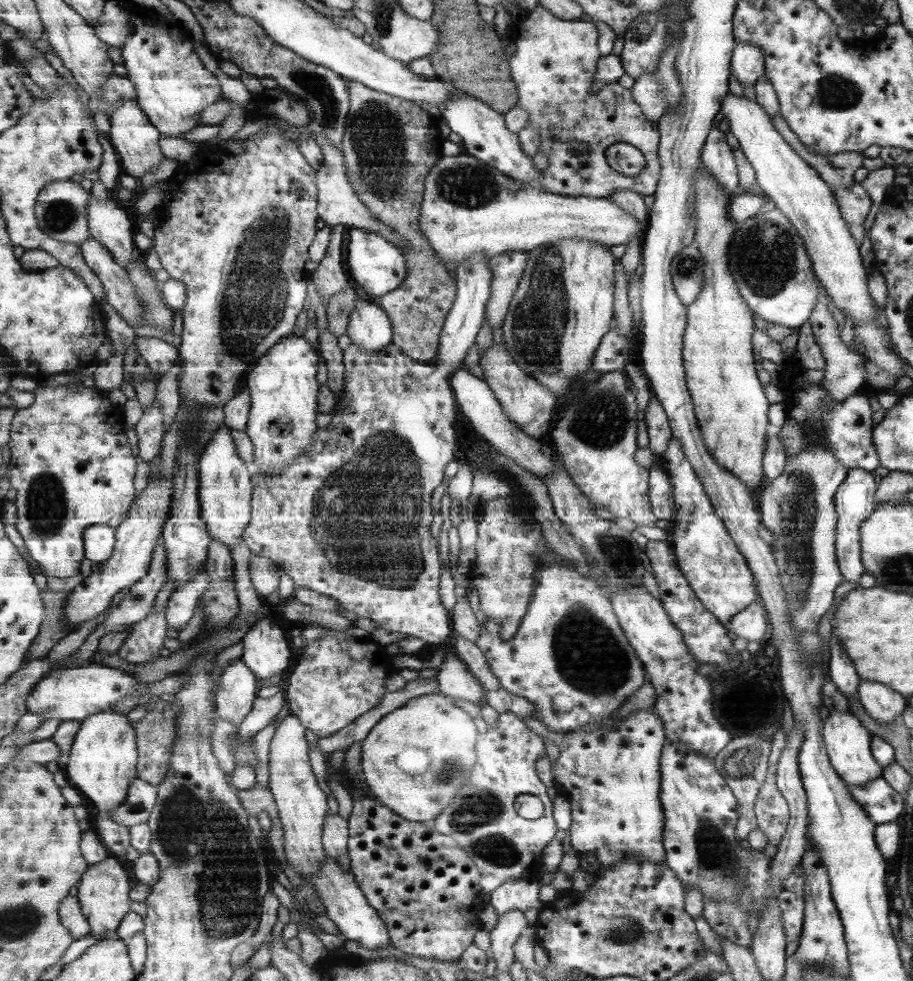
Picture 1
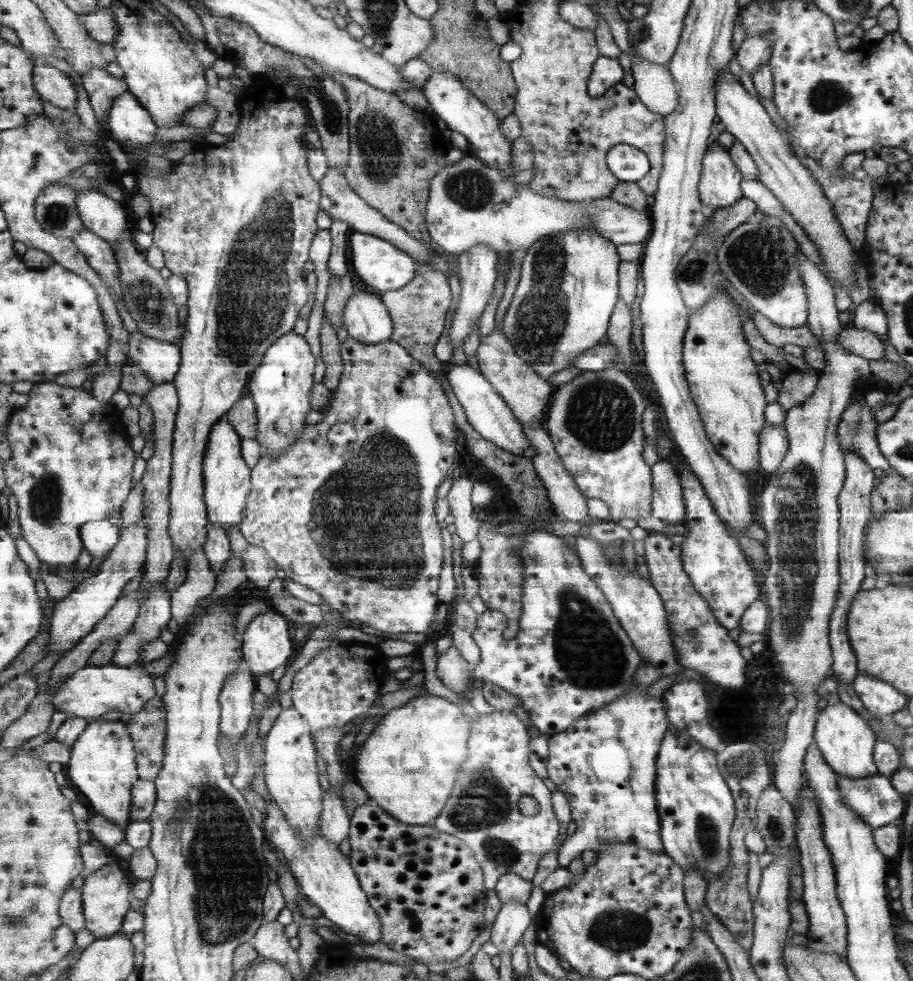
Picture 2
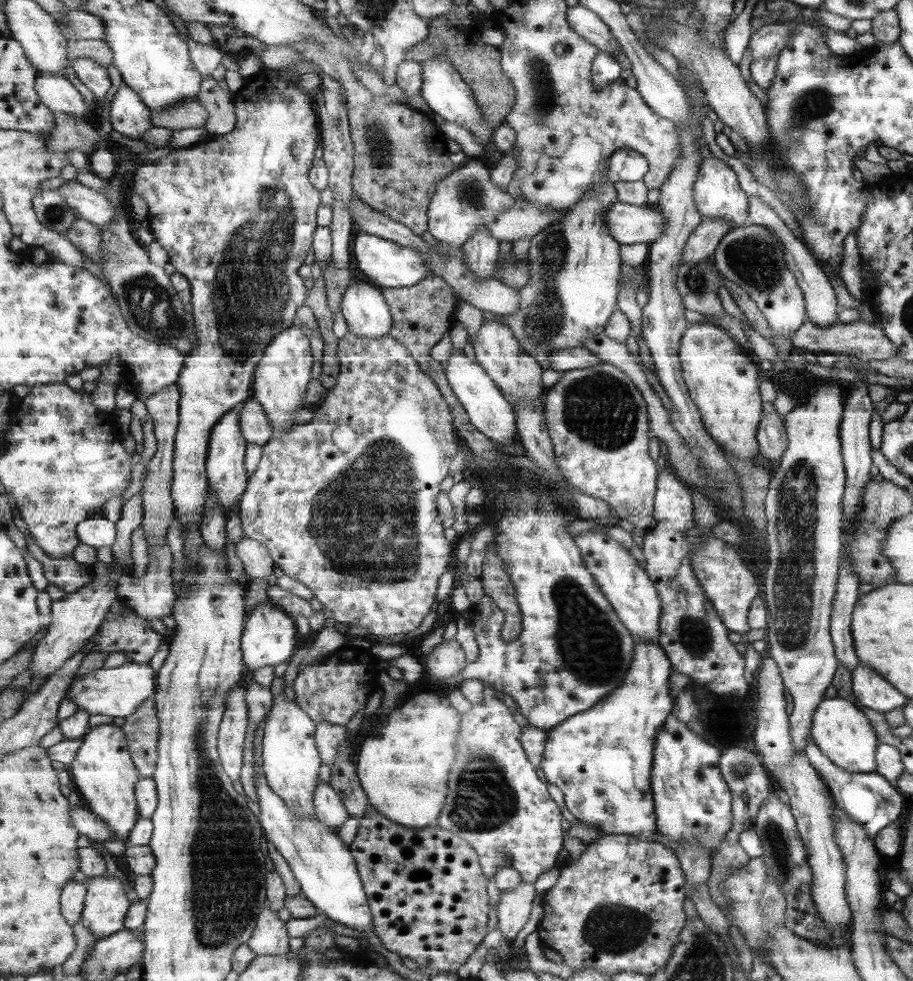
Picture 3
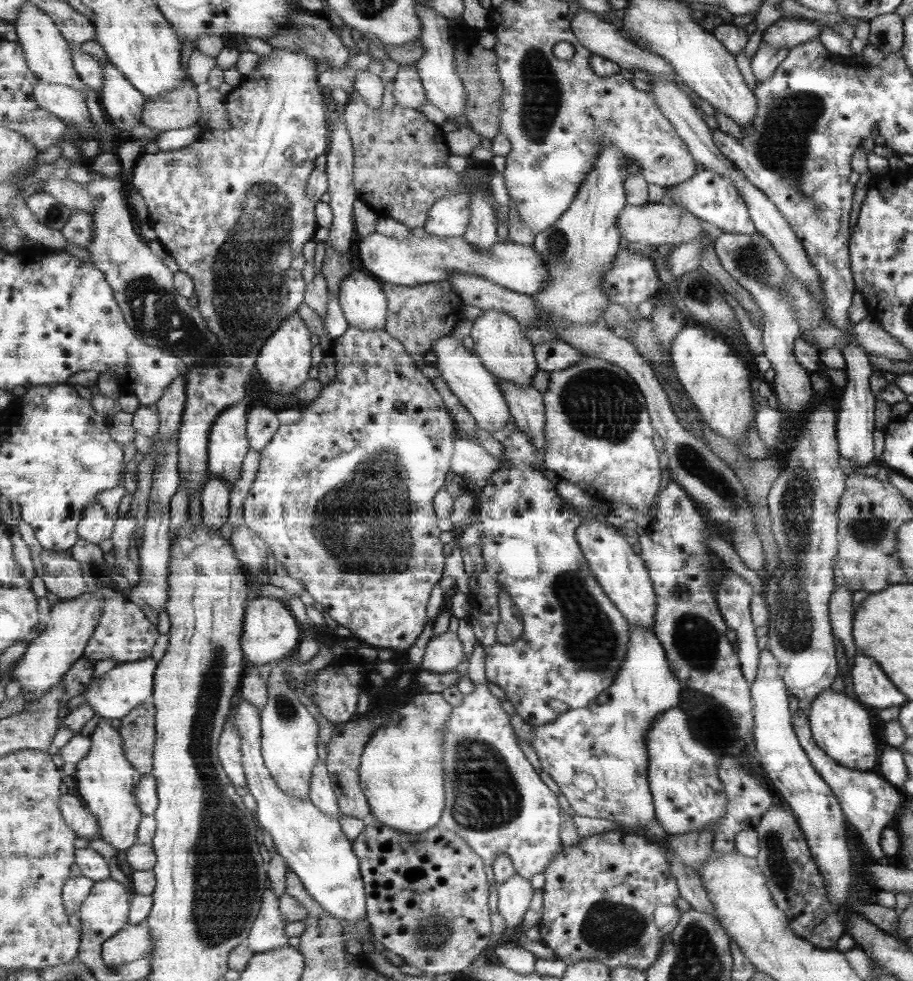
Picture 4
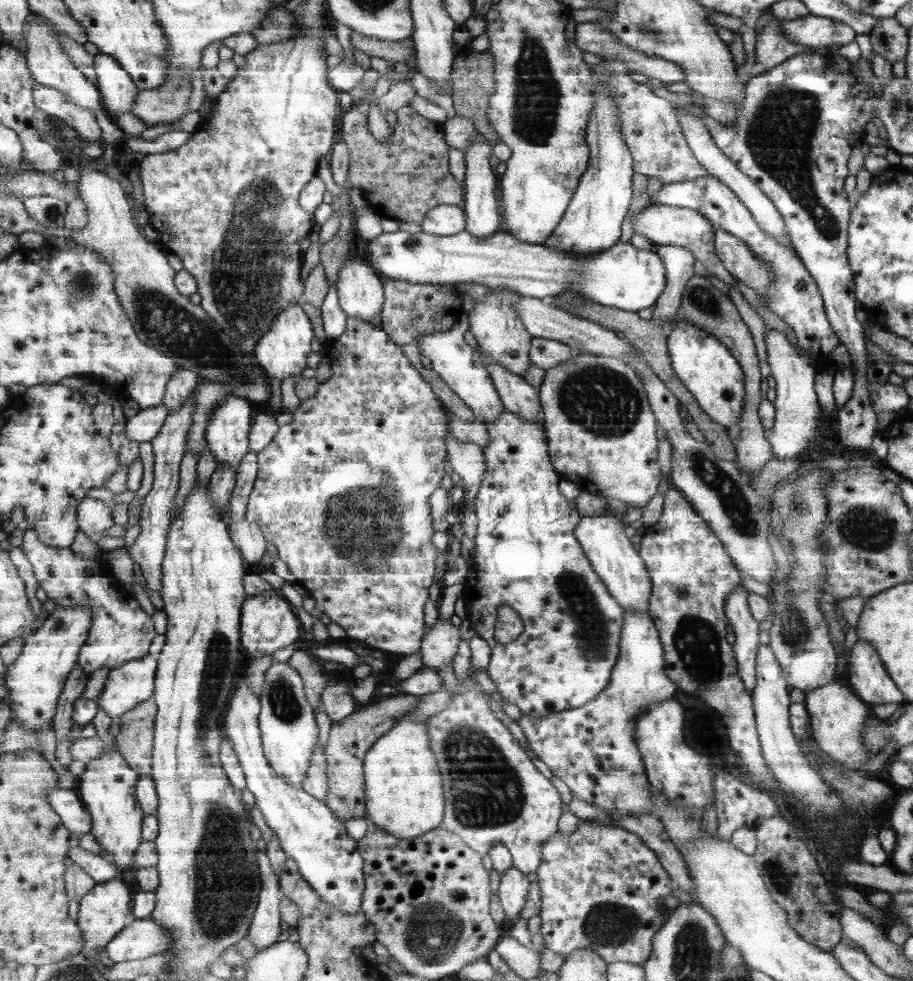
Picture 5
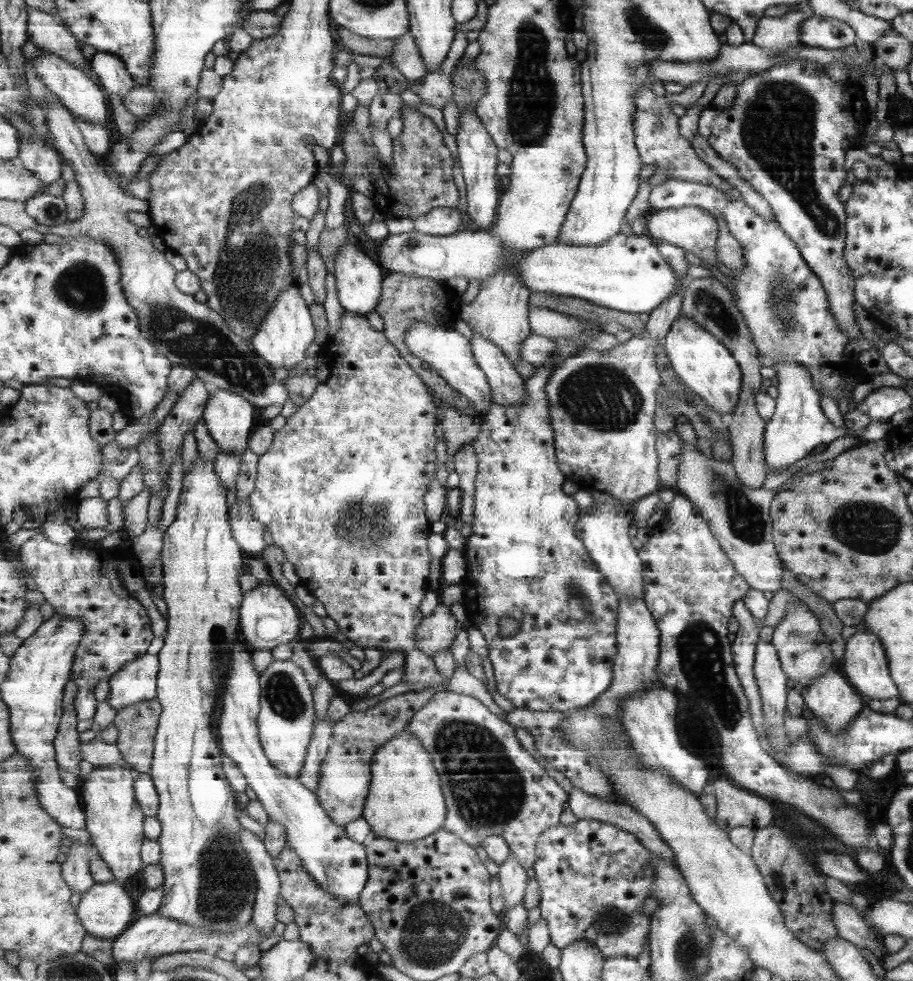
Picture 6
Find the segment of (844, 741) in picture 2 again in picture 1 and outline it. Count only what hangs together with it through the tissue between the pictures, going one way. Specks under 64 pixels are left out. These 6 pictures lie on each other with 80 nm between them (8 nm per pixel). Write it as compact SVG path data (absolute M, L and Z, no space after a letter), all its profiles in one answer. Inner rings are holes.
M826 712L821 740L830 758L831 765L840 778L848 786L863 786L879 778L883 768L879 766L872 755L872 734L864 728L860 719L849 712L835 713Z

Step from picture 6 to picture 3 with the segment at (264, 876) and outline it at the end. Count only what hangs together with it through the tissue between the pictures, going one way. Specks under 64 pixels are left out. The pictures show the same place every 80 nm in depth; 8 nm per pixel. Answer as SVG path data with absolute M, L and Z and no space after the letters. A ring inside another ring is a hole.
M269 903L260 914L254 935L247 943L258 956L285 956L293 951L291 939L287 923L270 909Z

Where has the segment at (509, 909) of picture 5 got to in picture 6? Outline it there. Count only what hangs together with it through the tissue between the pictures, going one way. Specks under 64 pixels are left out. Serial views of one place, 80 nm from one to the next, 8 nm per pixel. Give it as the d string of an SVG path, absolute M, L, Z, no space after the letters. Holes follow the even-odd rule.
M511 855L505 864L499 866L498 878L502 884L506 908L511 909L524 904L526 890L530 883L527 869L515 855Z

